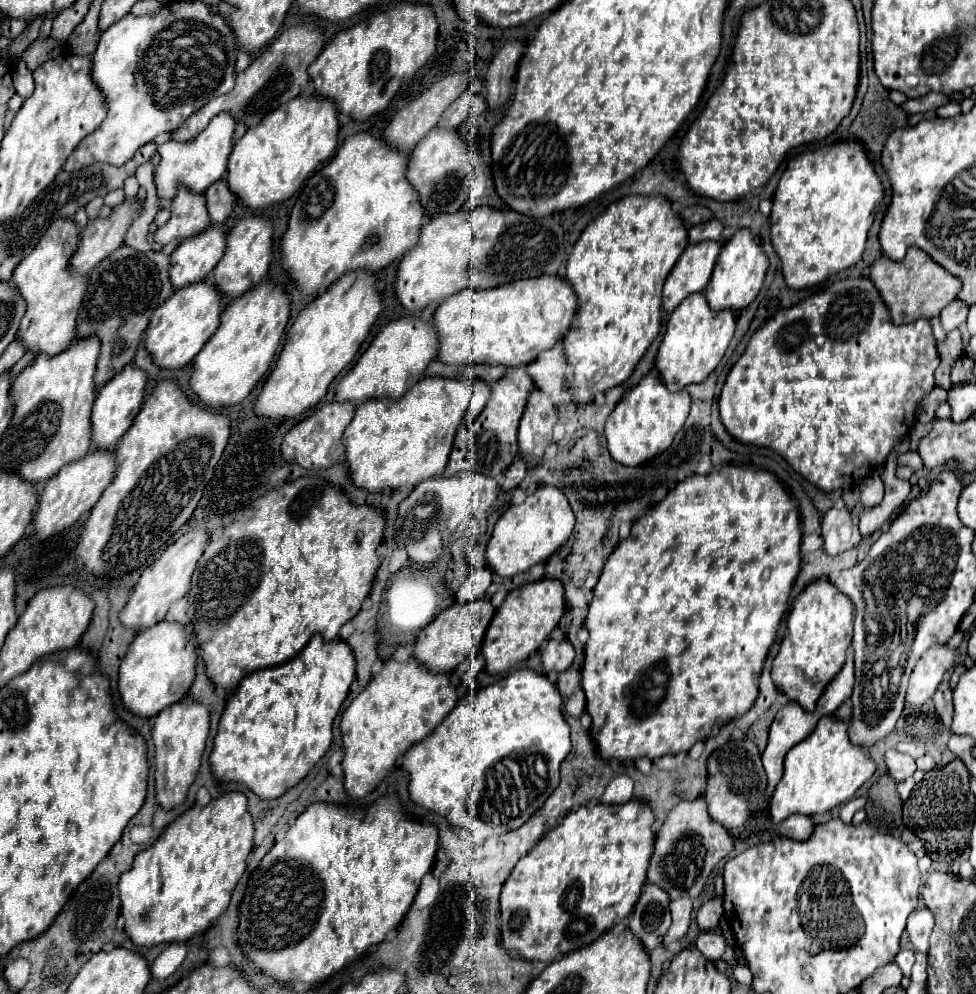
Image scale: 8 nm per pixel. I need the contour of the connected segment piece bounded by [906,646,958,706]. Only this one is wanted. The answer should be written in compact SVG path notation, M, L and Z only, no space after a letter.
M932 646L916 664L910 684L908 684L908 694L906 702L920 706L926 700L932 698L932 694L938 690L942 676L956 666L958 650L948 648L948 646Z

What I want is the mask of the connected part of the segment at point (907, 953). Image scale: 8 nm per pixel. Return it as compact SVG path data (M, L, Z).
M900 950L898 952L898 956L896 956L896 964L900 966L900 970L902 970L902 974L904 976L910 976L910 970L912 970L912 966L914 966L914 950Z

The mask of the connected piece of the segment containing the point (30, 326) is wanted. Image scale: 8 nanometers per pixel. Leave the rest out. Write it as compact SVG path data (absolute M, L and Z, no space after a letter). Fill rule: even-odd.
M58 220L44 232L34 246L32 254L26 256L14 270L14 284L26 300L26 314L20 324L20 340L28 350L60 354L76 338L76 314L84 300L86 276L70 270L70 258L80 244L80 226L74 220Z

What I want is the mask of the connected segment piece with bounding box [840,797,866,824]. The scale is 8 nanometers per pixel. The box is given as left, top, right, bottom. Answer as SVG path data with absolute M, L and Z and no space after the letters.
M863 797L851 800L846 805L841 807L840 819L845 824L852 823L854 813L856 813L860 809L863 809L865 804L866 804L866 799Z

